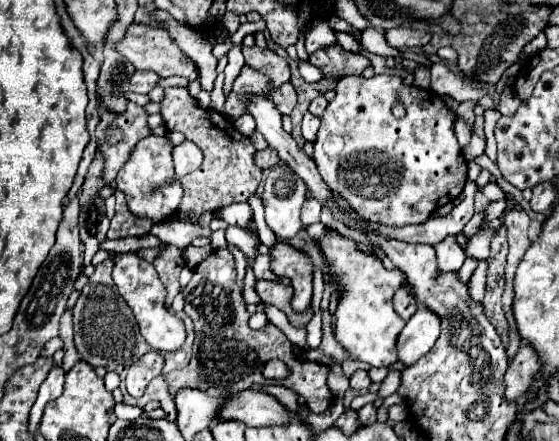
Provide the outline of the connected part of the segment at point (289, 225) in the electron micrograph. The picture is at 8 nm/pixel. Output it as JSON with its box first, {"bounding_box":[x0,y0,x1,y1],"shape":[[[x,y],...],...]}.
{"bounding_box":[261,162,328,240],"shape":[[[279,162],[279,164],[269,172],[267,182],[265,182],[265,190],[263,190],[261,198],[263,198],[263,208],[265,208],[267,226],[275,232],[277,238],[289,240],[289,238],[293,238],[301,229],[307,230],[307,233],[317,240],[320,240],[328,233],[328,228],[322,222],[319,222],[318,225],[309,226],[301,224],[301,220],[299,220],[299,210],[301,210],[301,204],[305,202],[305,192],[307,192],[307,186],[303,186],[303,180],[301,180],[289,166],[285,166],[283,162]]]}

